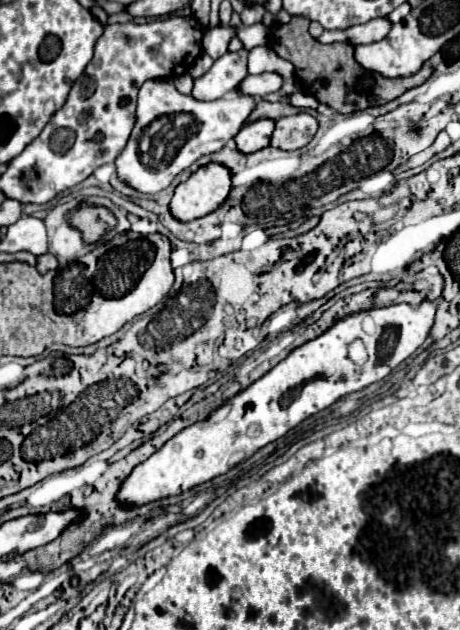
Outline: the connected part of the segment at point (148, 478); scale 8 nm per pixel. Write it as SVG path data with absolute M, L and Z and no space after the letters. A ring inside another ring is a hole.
M424 299L418 307L410 307L408 303L396 303L390 307L374 307L374 309L358 311L358 313L346 315L342 319L336 319L334 325L328 327L322 335L318 335L316 339L290 351L290 355L284 361L280 361L276 367L272 367L268 373L264 373L258 381L248 385L242 393L234 395L224 405L220 405L214 413L210 413L210 417L186 427L178 435L174 435L168 443L164 443L162 449L158 449L150 459L140 463L130 473L130 477L124 481L124 485L118 493L118 499L128 505L144 505L144 503L158 501L158 499L164 499L170 495L180 495L196 485L202 485L218 475L224 475L228 469L246 461L250 455L254 455L264 445L280 439L284 433L294 429L298 423L302 423L310 415L330 407L332 403L336 403L340 397L344 397L348 393L360 391L360 389L368 387L370 383L384 379L396 365L400 365L404 359L408 359L424 343L424 339L428 337L432 325L434 325L434 317L436 317L436 303L432 303L430 299ZM354 337L360 337L366 345L368 361L364 367L358 367L356 363L352 363L348 359L346 343Z

